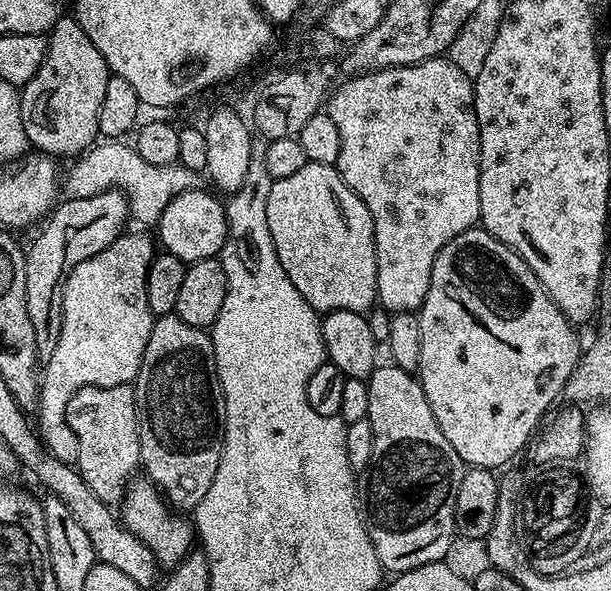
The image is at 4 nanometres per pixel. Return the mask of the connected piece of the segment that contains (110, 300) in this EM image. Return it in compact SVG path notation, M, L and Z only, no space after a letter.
M123 232L121 237L104 247L104 251L92 255L92 259L84 259L84 263L80 263L67 275L62 286L62 330L52 355L45 358L44 368L40 373L36 410L36 431L42 444L57 461L74 463L78 460L80 447L76 443L76 431L72 431L72 427L68 427L66 422L66 408L72 395L89 385L116 387L131 384L140 371L144 347L148 347L148 335L156 318L148 307L146 276L156 245L144 234L130 232Z

